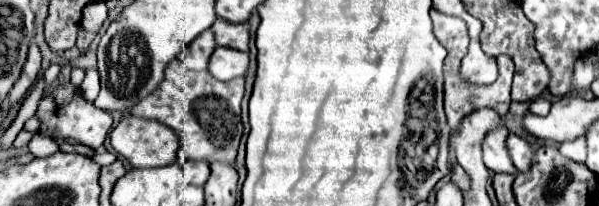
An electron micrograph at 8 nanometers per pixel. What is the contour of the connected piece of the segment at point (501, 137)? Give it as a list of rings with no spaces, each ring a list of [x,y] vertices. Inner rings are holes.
[[[497,127],[495,131],[487,133],[487,139],[483,141],[483,163],[495,173],[515,175],[517,169],[513,167],[511,157],[509,157],[507,147],[505,147],[507,135],[509,135],[507,127]]]

